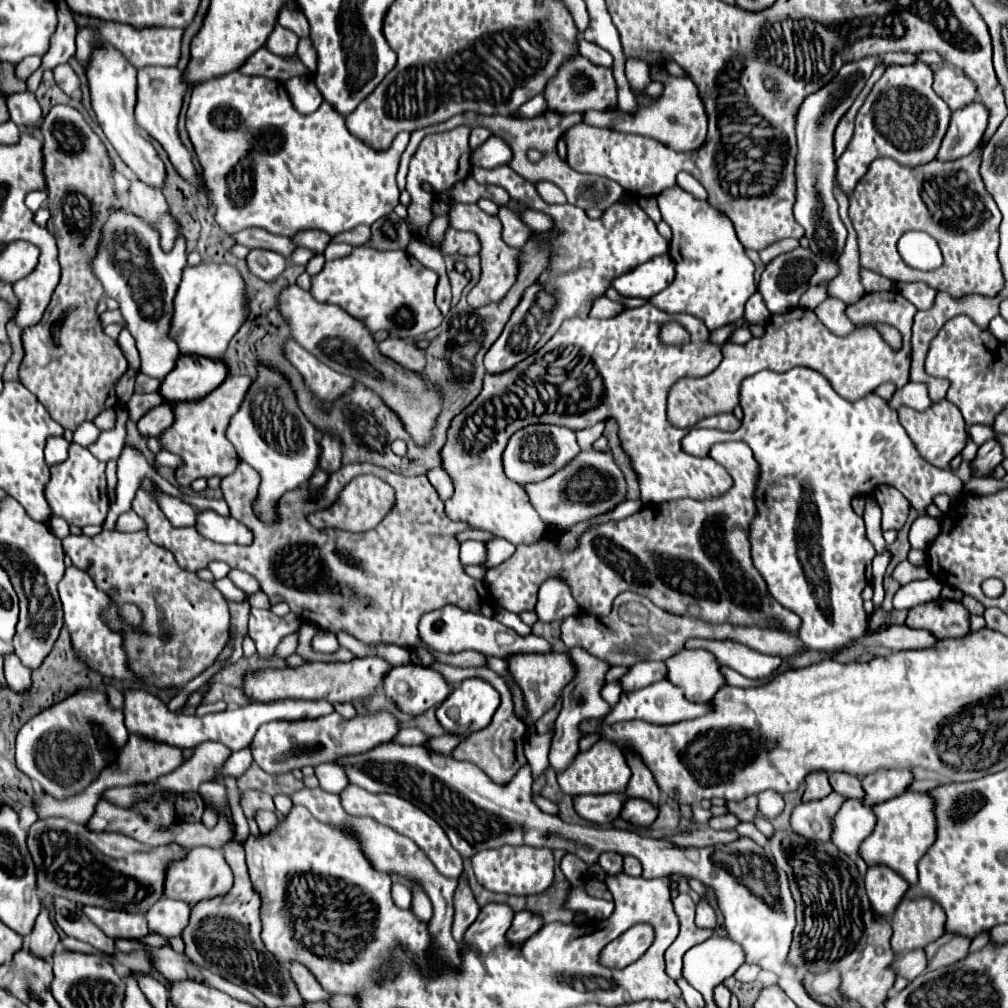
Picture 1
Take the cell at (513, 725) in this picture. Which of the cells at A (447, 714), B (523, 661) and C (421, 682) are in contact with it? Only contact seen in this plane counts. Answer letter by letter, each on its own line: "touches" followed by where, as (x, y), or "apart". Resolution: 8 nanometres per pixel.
A: touches (498, 705)
B: touches (526, 726)
C: touches (440, 676)

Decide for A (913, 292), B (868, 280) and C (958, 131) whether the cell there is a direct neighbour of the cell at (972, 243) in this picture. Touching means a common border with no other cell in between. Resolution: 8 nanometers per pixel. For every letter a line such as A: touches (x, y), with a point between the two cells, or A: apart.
A: touches (919, 281)
B: touches (878, 272)
C: touches (957, 159)

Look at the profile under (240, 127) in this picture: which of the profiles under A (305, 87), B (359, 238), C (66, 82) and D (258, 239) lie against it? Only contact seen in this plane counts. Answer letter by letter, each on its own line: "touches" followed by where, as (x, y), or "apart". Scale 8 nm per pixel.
A: touches (294, 106)
B: touches (351, 228)
C: apart
D: touches (262, 228)

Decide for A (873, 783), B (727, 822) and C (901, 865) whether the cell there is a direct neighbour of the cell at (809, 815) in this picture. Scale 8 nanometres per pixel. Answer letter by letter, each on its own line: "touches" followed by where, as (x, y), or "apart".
A: apart
B: apart
C: apart

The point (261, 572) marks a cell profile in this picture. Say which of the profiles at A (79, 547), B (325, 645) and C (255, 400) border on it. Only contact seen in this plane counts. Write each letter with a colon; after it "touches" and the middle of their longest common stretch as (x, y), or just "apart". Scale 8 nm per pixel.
A: touches (169, 551)
B: touches (328, 631)
C: touches (258, 492)

